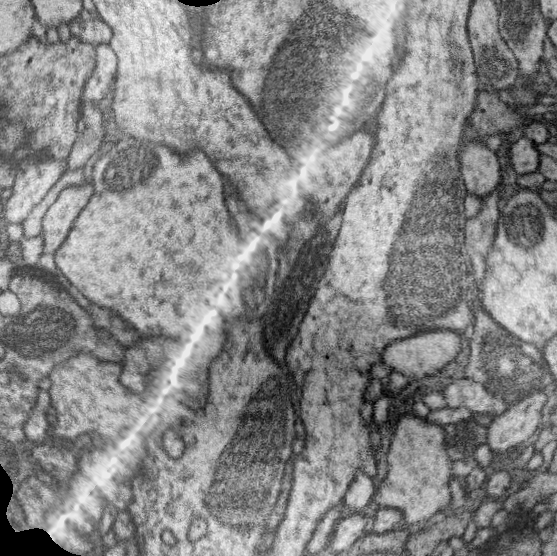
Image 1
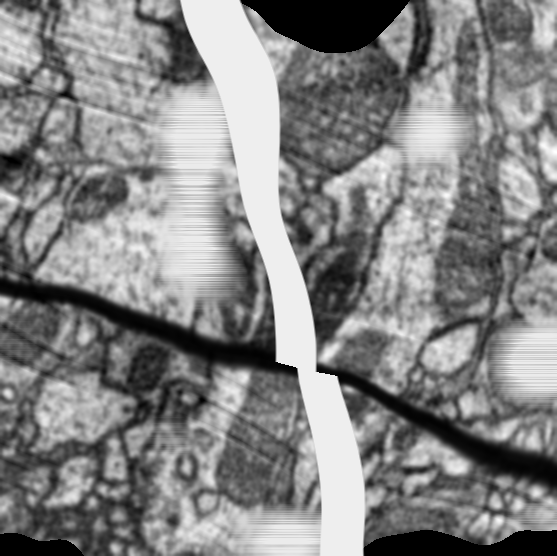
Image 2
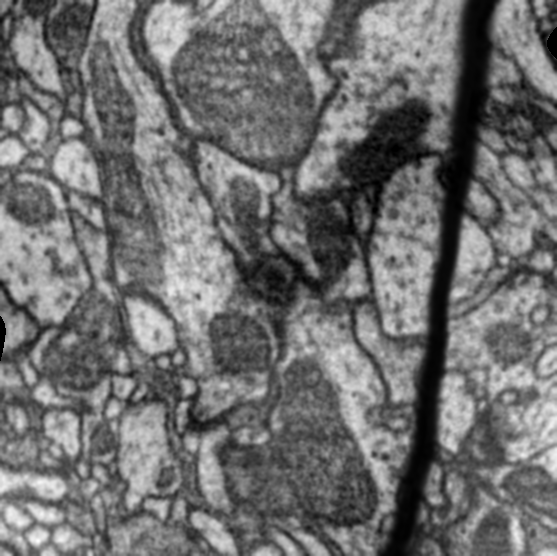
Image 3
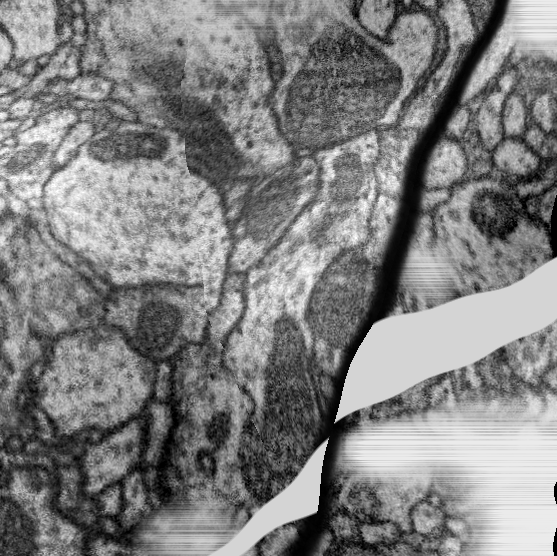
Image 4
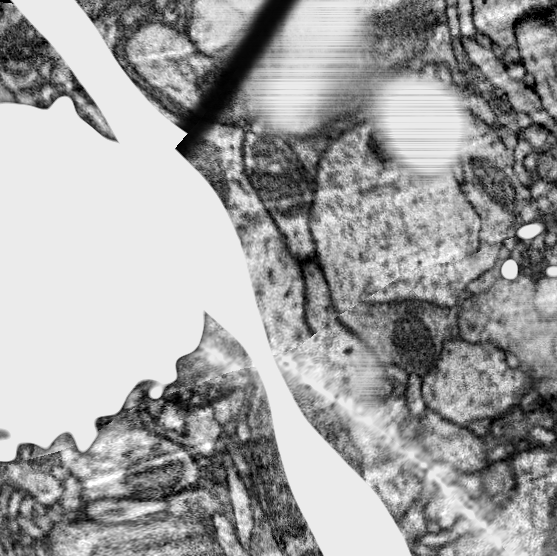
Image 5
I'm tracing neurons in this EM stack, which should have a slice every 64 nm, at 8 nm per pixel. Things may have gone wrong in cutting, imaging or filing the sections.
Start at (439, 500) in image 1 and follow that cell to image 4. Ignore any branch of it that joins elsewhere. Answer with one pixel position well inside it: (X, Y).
(380, 494)

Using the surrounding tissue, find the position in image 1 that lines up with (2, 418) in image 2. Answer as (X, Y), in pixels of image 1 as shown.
(25, 402)

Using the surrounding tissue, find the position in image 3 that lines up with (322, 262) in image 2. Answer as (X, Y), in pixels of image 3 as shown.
(278, 252)

